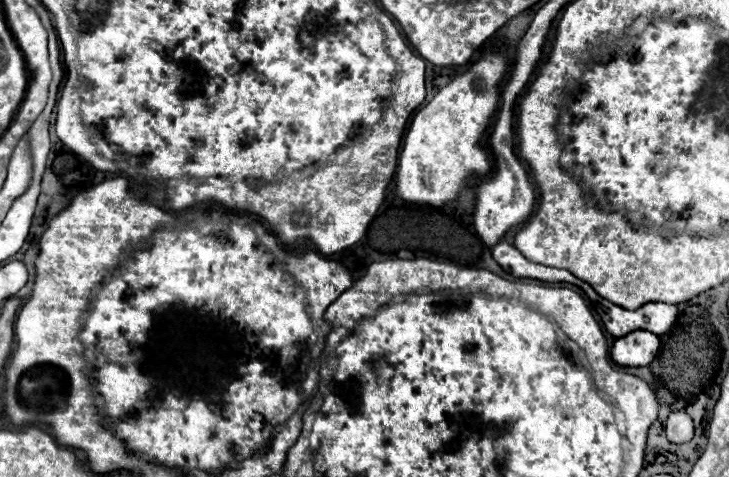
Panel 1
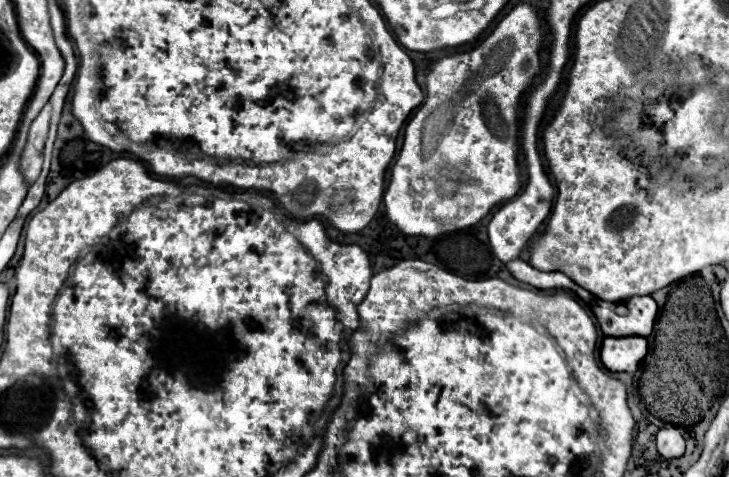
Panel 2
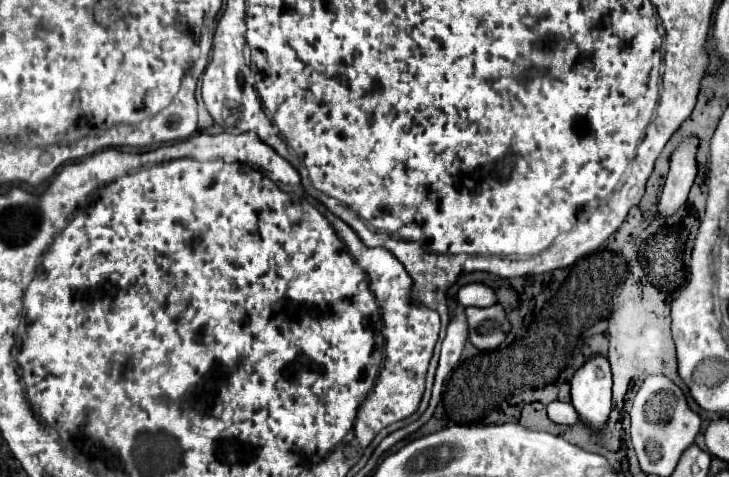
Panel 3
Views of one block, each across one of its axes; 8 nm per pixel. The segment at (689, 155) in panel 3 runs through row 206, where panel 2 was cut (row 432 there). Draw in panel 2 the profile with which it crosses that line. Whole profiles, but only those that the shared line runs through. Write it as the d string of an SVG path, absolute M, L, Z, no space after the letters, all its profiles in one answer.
M670 426L656 434L656 448L658 448L660 456L664 456L664 458L680 458L684 454L686 442L684 442L682 432L678 428Z

